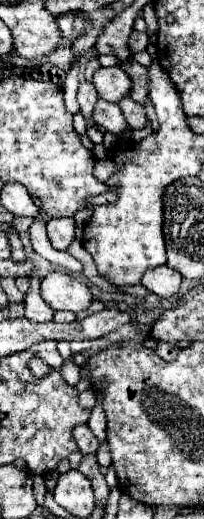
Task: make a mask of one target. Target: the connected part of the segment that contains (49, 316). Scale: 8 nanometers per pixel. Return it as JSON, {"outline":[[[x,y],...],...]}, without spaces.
{"outline":[[[36,269],[30,274],[30,286],[27,296],[25,296],[25,318],[33,322],[47,322],[53,320],[53,308],[41,298],[40,276]]]}

